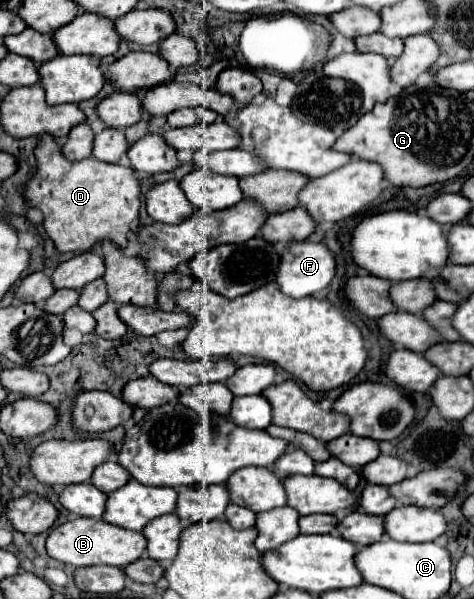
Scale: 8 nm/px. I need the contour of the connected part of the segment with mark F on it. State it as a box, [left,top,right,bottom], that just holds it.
[276,241,336,297]

